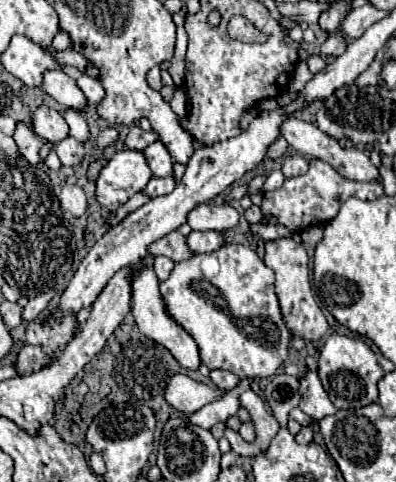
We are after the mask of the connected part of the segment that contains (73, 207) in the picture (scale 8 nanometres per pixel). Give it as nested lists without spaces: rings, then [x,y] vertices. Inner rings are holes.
[[[65,183],[59,193],[59,203],[61,203],[61,209],[67,211],[71,217],[81,217],[87,209],[87,199],[79,185]]]

